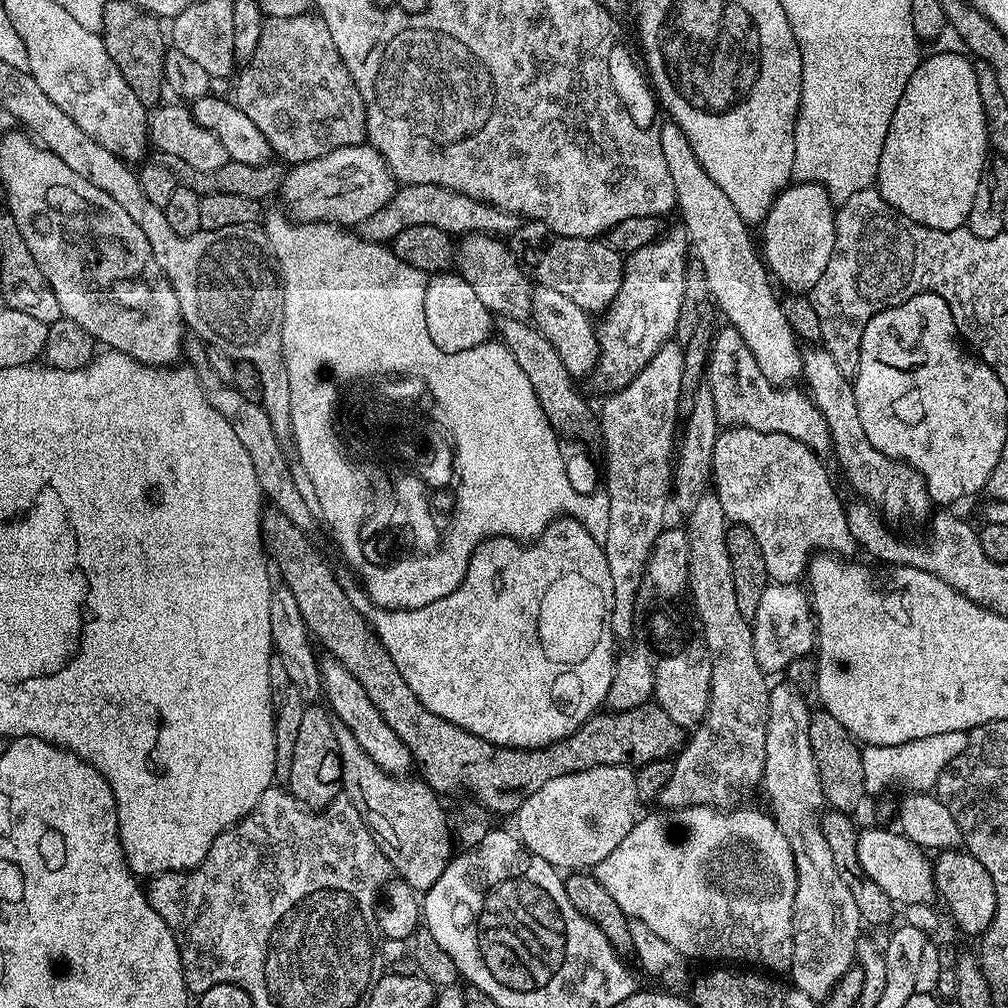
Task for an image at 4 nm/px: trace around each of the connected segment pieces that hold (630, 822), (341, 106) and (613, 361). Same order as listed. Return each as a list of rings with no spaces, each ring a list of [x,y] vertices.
[[[598,766],[546,782],[515,812],[514,828],[525,848],[546,858],[556,869],[592,870],[630,834],[638,819],[636,807],[641,804],[631,767]]]
[[[305,14],[294,18],[265,19],[262,26],[262,38],[258,38],[254,54],[243,65],[243,68],[239,75],[235,77],[235,80],[237,80],[234,102],[240,107],[242,114],[246,114],[246,118],[250,118],[250,122],[254,122],[254,126],[258,126],[258,130],[262,130],[262,138],[266,138],[266,142],[270,142],[273,157],[279,158],[285,165],[291,166],[302,162],[310,162],[314,158],[322,158],[322,154],[330,154],[330,150],[338,150],[342,146],[365,143],[368,131],[364,125],[366,114],[364,113],[362,94],[358,94],[358,86],[354,86],[354,78],[350,78],[346,66],[340,60],[338,46],[334,46],[334,38],[330,38],[330,30],[326,30],[326,22],[319,14]]]
[[[680,226],[670,229],[669,232],[667,229],[660,239],[655,240],[650,246],[642,246],[638,250],[627,253],[622,286],[614,302],[598,320],[600,358],[596,361],[596,371],[590,376],[594,391],[611,394],[617,388],[626,387],[644,369],[646,362],[650,362],[650,358],[654,358],[654,354],[658,354],[658,350],[662,350],[662,346],[676,336],[678,314],[682,310],[682,290],[686,288],[686,270],[689,259],[688,233]]]

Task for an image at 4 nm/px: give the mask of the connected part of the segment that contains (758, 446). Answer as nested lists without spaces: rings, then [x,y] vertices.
[[[725,427],[719,433],[717,441],[714,444],[713,464],[711,479],[714,481],[714,495],[722,502],[722,510],[725,517],[733,525],[741,528],[748,528],[750,534],[754,534],[754,538],[758,538],[758,546],[762,549],[762,558],[766,558],[766,574],[769,581],[778,583],[780,586],[795,585],[797,581],[805,575],[808,562],[813,554],[835,554],[841,558],[851,557],[852,551],[857,551],[858,545],[856,539],[850,534],[848,529],[848,514],[846,511],[845,501],[840,501],[840,496],[836,493],[836,488],[832,485],[832,480],[828,477],[828,472],[824,469],[824,464],[817,453],[812,452],[802,442],[798,442],[798,438],[790,438],[786,434],[778,434],[777,432],[763,432],[762,430],[750,430],[749,428],[733,428]]]

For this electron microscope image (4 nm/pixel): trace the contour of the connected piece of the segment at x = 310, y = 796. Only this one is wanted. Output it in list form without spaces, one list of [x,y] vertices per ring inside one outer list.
[[[316,706],[305,707],[302,714],[302,722],[298,729],[298,742],[291,749],[292,765],[288,768],[288,784],[286,783],[286,788],[301,804],[313,810],[319,810],[326,807],[335,796],[341,795],[342,785],[340,779],[342,778],[342,762],[338,754],[336,724],[330,715],[329,709],[324,706],[322,708],[312,707]]]

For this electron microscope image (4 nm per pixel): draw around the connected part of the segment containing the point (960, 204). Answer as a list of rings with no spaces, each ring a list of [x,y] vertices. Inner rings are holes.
[[[933,51],[932,57],[921,59],[919,68],[910,74],[910,82],[906,82],[906,90],[902,98],[898,98],[898,106],[894,110],[894,118],[890,122],[890,130],[886,134],[886,146],[882,146],[882,158],[878,162],[878,174],[875,187],[882,194],[884,201],[894,210],[898,210],[906,218],[918,222],[922,226],[930,226],[934,230],[954,230],[967,225],[970,206],[974,203],[974,194],[978,190],[978,178],[982,178],[984,161],[990,155],[988,131],[986,130],[986,118],[982,110],[982,98],[978,94],[978,78],[976,77],[976,65],[967,55],[958,53],[940,53]]]

